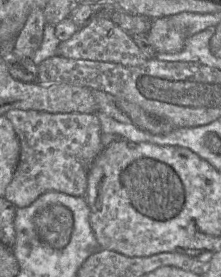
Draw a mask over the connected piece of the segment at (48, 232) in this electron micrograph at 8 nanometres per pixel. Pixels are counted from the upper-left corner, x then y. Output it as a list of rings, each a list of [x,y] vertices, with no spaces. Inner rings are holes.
[[[61,204],[49,205],[35,214],[37,236],[54,249],[63,249],[68,245],[73,226],[72,211]]]

